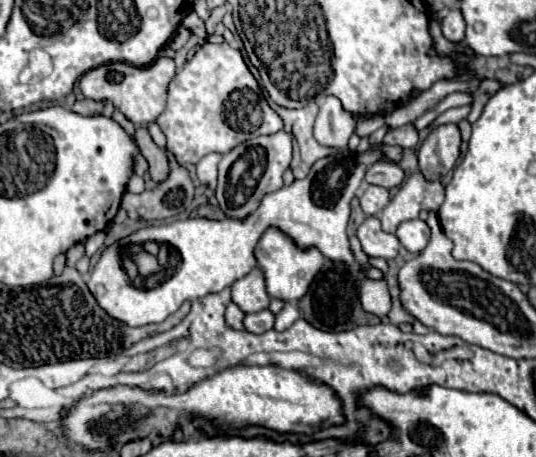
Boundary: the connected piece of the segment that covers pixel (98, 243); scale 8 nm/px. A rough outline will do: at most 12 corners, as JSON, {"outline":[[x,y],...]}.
{"outline":[[97,232],[84,243],[85,254],[91,258],[104,249],[103,232]]}

